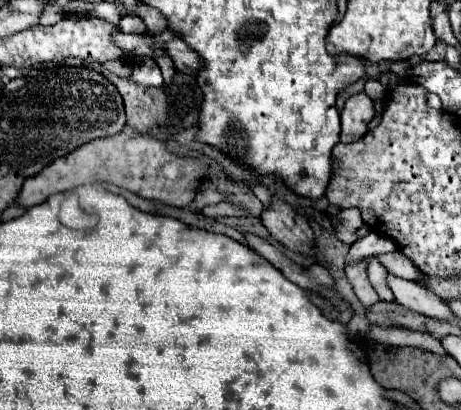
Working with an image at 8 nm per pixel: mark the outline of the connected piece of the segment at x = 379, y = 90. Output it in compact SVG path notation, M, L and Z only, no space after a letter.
M368 79L366 81L366 87L364 87L364 93L370 97L370 99L382 99L384 97L384 93L386 93L386 89L384 89L384 85L380 83L380 81L376 81L376 79Z

